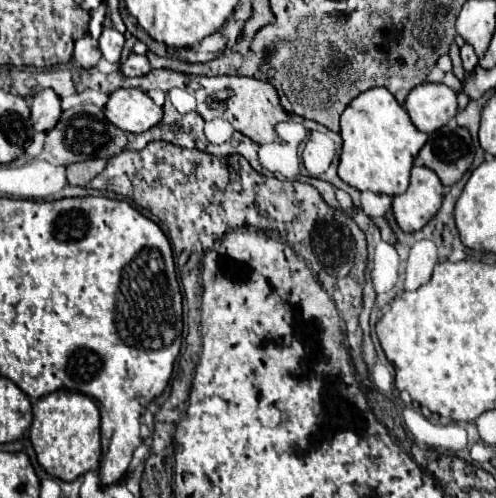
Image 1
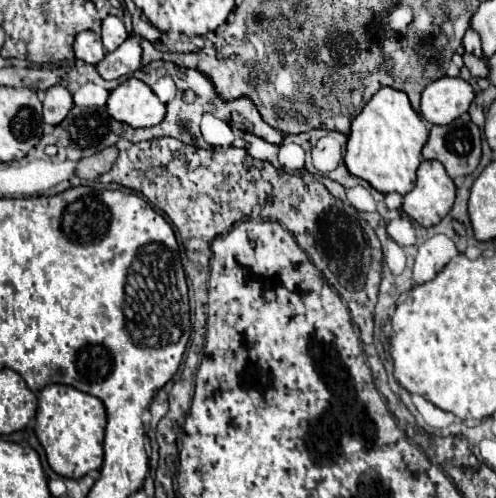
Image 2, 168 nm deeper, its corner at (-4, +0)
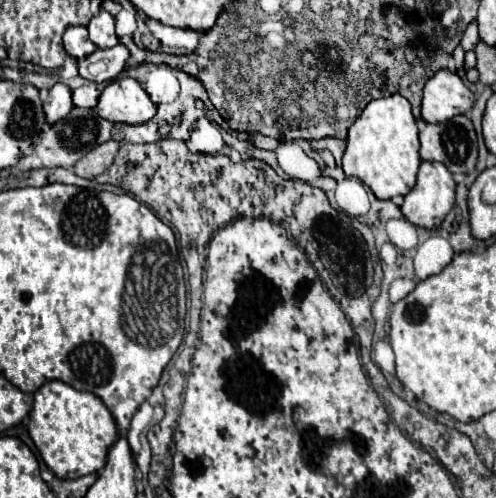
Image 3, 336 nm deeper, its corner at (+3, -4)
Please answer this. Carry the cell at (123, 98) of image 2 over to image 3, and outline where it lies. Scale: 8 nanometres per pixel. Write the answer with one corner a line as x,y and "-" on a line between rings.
118,78
102,90
96,112
110,122
142,124
156,114
156,104
134,78

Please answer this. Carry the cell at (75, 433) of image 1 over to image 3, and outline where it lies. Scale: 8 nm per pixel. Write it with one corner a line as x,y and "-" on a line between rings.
50,380
34,392
28,432
46,466
62,480
102,470
108,450
118,440
118,426
106,404
96,394
74,390
60,380

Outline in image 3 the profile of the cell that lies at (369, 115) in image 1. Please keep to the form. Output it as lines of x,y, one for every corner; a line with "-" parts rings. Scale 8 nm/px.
392,94
388,98
372,100
350,126
346,142
348,146
342,158
344,174
360,178
376,198
406,196
414,188
422,160
418,156
418,126
412,116
412,106
404,96

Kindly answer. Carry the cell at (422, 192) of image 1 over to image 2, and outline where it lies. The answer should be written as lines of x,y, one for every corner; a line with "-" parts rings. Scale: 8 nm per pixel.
423,160
415,188
403,196
403,212
423,228
439,224
451,210
455,184
441,162

